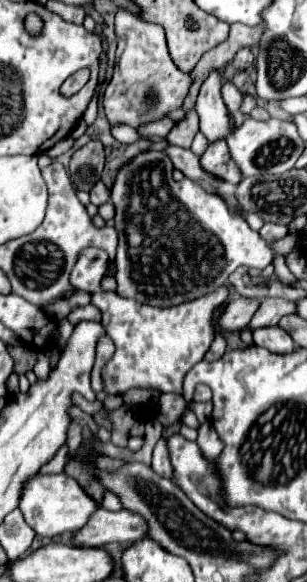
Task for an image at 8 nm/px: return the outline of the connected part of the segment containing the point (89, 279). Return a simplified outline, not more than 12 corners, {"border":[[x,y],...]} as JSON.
{"border":[[104,250],[70,274],[116,346],[104,392],[182,394],[230,288],[154,308],[100,288]]}

